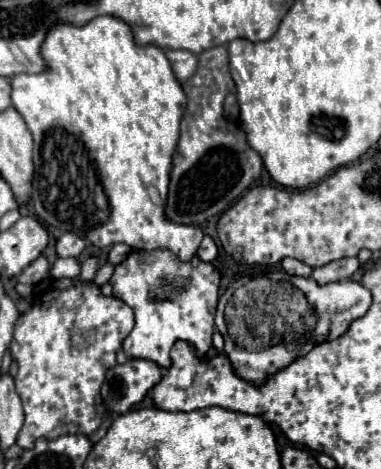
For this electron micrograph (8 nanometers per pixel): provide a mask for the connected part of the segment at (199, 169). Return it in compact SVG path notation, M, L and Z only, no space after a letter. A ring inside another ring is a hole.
M212 47L198 55L196 73L182 83L188 105L180 123L180 141L172 157L166 219L178 225L198 225L226 211L262 171L260 155L248 145L246 135L236 123L224 119L222 103L234 81L228 69L226 47Z

